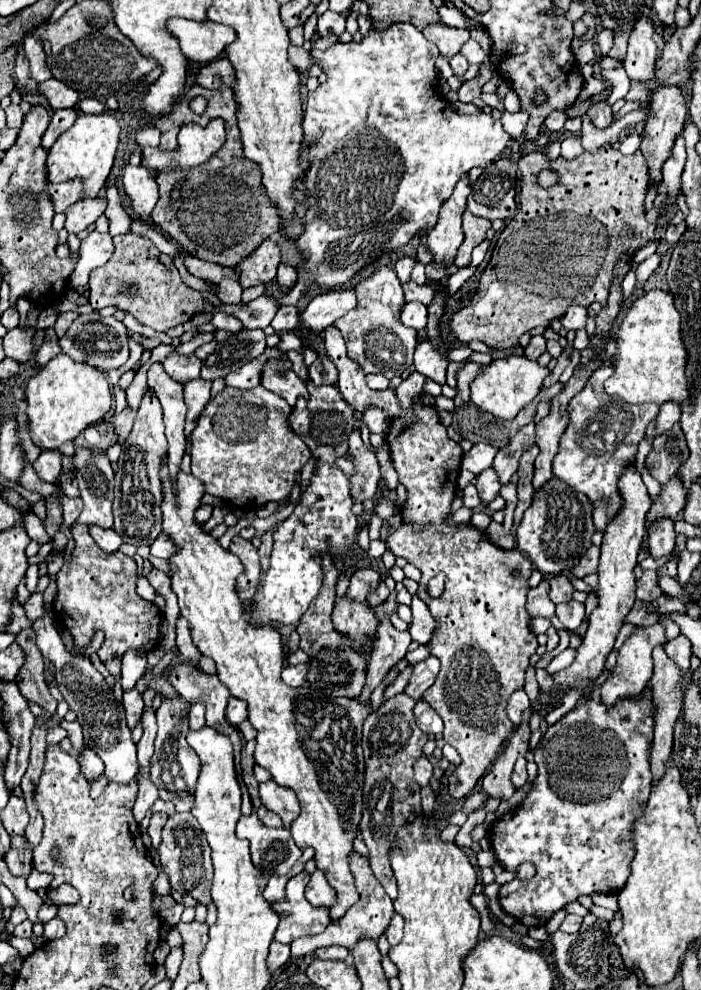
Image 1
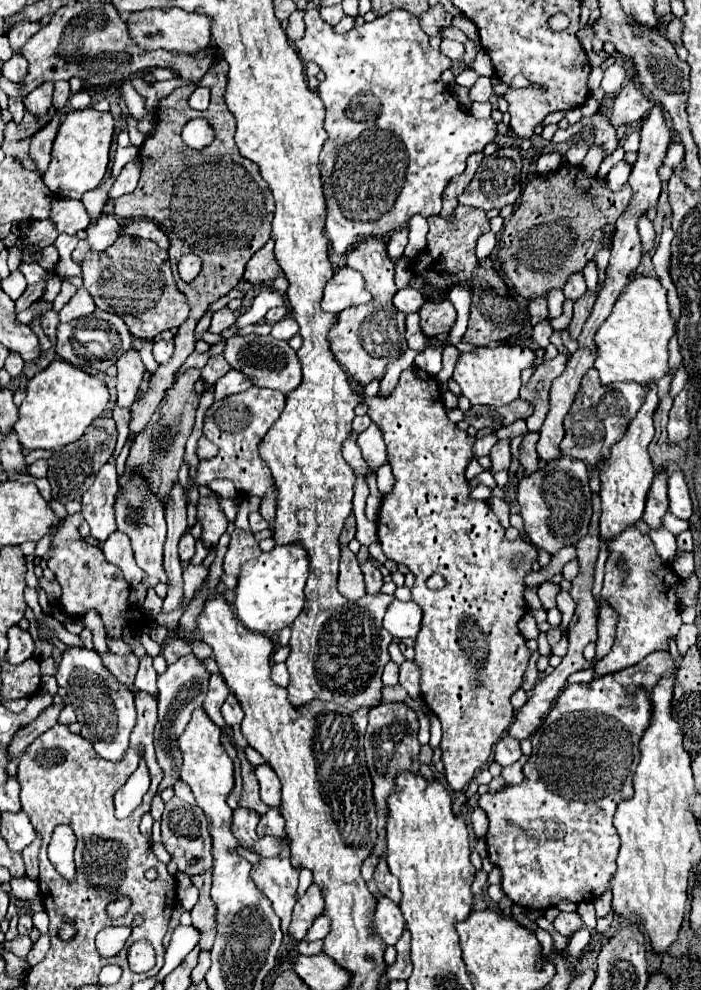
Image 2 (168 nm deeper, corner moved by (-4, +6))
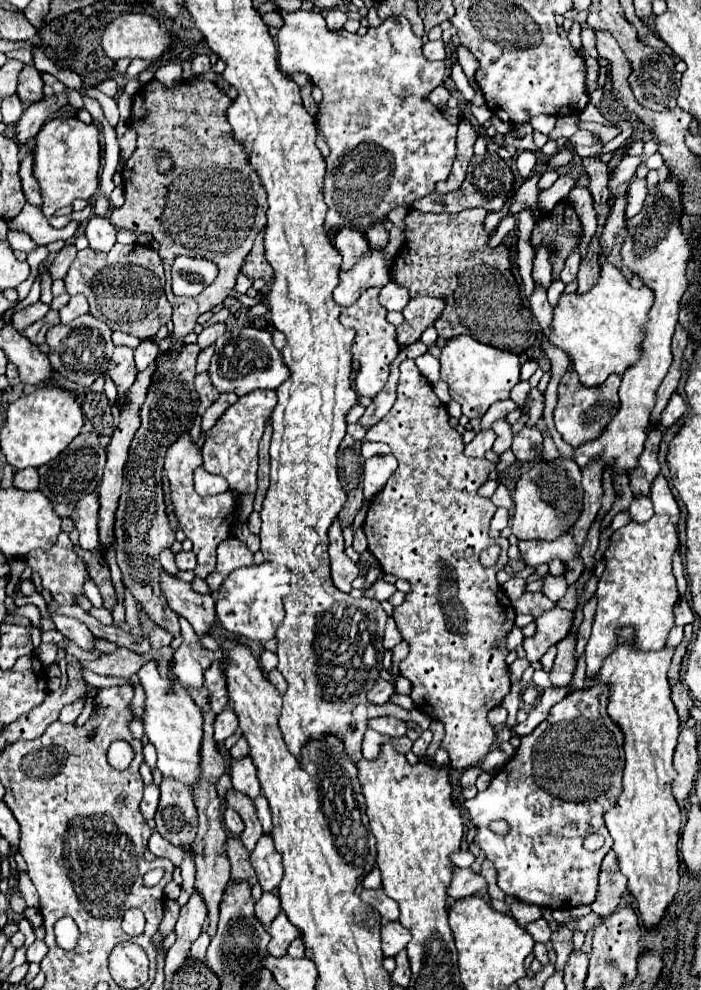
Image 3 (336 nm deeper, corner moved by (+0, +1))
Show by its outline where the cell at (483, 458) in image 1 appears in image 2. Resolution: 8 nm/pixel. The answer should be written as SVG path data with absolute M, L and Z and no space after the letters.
M486 434L486 436L478 438L476 444L474 444L474 456L476 456L476 458L488 456L488 454L490 454L490 448L492 448L496 442L498 442L496 434Z

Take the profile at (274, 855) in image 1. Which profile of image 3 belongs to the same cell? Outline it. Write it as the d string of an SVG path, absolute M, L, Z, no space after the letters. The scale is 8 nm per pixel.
M226 809L226 813L224 813L224 825L226 825L226 829L232 835L240 835L242 829L244 829L244 821L242 821L242 817L234 809Z

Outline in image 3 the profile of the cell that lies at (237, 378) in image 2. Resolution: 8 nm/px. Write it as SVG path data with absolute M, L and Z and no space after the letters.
M222 393L222 395L206 409L206 413L202 415L202 437L200 437L200 441L204 441L206 431L218 421L218 417L220 417L236 399L238 399L238 397L236 397L234 393Z

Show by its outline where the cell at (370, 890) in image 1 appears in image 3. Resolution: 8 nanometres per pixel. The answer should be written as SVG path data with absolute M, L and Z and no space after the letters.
M388 921L382 925L382 951L384 955L394 957L400 953L410 941L410 931L402 927L398 921Z

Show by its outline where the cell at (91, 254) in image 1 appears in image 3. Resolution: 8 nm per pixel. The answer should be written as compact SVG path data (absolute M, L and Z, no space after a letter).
M90 217L84 227L84 235L90 241L90 247L96 251L108 251L116 243L116 227L108 217Z

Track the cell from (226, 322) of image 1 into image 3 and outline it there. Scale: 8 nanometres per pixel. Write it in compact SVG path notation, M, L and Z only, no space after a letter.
M214 323L210 327L204 327L204 331L198 335L200 349L206 349L208 345L212 345L222 333L226 333L226 325L224 323Z

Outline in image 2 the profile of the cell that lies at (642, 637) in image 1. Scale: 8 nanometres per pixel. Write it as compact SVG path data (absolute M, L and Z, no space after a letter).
M630 526L622 530L614 540L610 540L608 548L610 556L606 560L602 598L618 612L618 622L614 646L594 666L594 674L610 674L638 664L638 660L656 650L668 650L668 642L678 634L678 628L682 626L676 598L680 578L668 564L662 562L650 536L642 534L636 526Z

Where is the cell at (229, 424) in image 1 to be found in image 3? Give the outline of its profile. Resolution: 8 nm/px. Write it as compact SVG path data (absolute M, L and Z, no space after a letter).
M254 391L246 397L240 397L226 413L216 421L214 429L206 435L202 455L204 469L212 475L220 475L228 481L230 491L236 493L256 493L256 471L258 471L258 443L266 429L266 419L272 415L274 405L278 403L274 391Z

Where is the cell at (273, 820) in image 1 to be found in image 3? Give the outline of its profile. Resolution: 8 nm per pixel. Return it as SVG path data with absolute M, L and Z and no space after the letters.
M264 833L252 855L250 863L256 869L258 883L262 885L262 891L274 891L282 881L282 855L274 849L274 841L270 833Z

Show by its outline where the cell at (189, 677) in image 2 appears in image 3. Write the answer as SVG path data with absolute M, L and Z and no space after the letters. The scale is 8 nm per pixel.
M180 617L182 637L184 643L174 653L174 667L172 667L172 685L180 685L186 689L198 689L204 683L204 671L214 661L214 651L204 649L198 643L198 635L194 633L192 625Z

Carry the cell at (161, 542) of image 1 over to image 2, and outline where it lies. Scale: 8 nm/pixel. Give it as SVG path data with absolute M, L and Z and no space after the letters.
M184 534L180 544L178 544L178 554L180 554L180 560L190 560L194 556L196 548L194 548L194 538L190 534Z

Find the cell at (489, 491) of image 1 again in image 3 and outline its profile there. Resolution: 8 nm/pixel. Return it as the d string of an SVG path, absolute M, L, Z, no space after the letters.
M500 419L500 421L496 421L496 423L492 425L492 429L494 429L494 433L496 433L496 443L494 443L492 451L494 451L496 455L502 455L502 453L508 451L510 445L512 445L512 437L514 437L512 427L510 427L504 419Z

